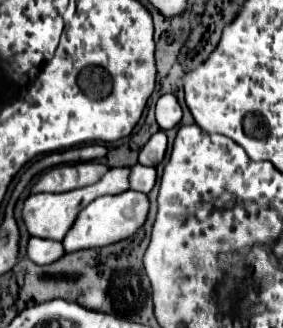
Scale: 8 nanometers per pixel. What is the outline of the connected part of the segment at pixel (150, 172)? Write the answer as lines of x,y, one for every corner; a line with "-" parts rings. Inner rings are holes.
133,165
131,175
129,175
129,187
133,191
149,193
155,185
155,167
143,167
143,165

